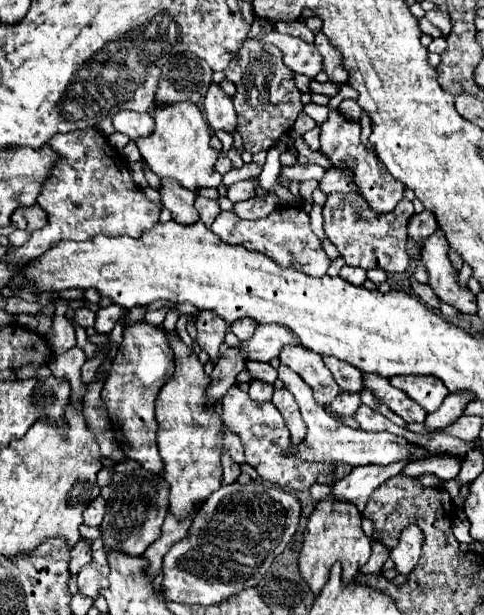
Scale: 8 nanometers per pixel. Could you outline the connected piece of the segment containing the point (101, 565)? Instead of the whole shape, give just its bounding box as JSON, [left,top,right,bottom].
[77,549,109,599]

